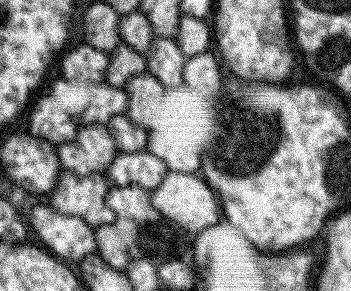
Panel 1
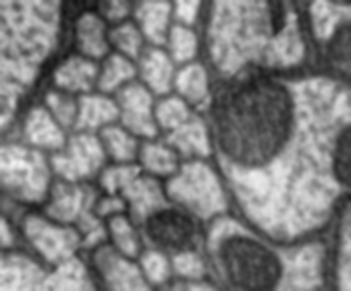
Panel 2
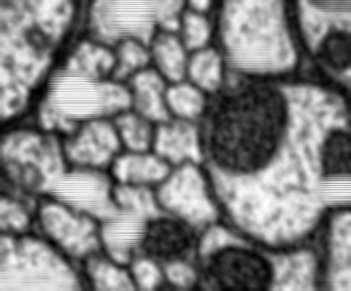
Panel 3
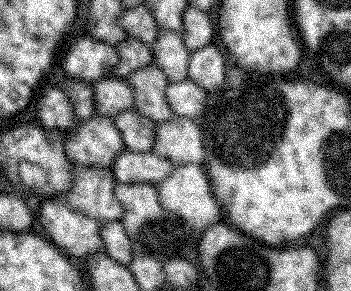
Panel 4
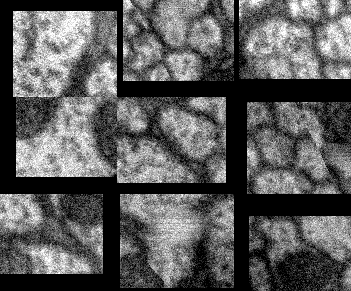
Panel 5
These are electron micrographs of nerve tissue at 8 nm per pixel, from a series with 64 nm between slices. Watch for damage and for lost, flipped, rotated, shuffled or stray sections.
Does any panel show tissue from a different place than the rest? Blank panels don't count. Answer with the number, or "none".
none

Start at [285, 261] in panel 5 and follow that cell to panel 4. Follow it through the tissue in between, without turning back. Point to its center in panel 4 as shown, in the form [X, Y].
[163, 236]

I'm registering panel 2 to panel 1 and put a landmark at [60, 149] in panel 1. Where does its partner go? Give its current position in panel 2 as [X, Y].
[49, 159]

